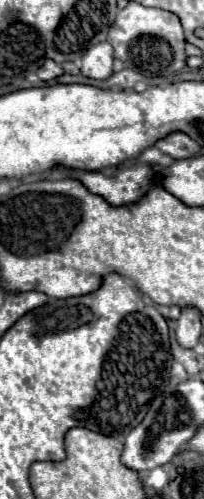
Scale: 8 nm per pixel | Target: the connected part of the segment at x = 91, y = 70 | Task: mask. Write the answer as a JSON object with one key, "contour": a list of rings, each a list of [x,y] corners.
{"contour":[[[107,41],[87,49],[87,53],[83,55],[81,73],[89,79],[99,79],[99,81],[105,81],[113,75],[113,49]]]}

